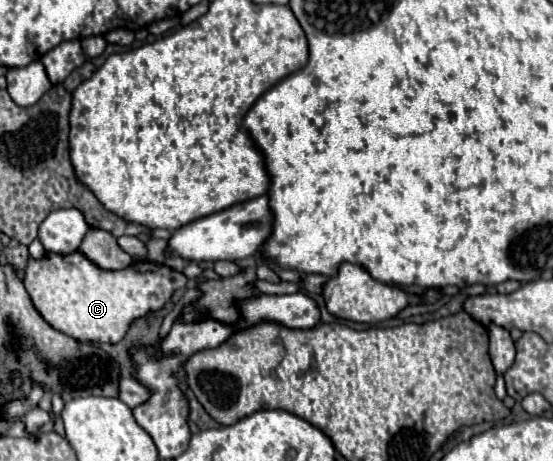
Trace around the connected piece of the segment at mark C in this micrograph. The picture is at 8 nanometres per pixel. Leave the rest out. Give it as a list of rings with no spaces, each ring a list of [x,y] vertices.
[[[72,252],[70,256],[46,254],[42,260],[28,260],[24,276],[24,286],[32,298],[32,304],[52,328],[80,342],[106,342],[106,344],[120,342],[126,336],[132,322],[146,318],[148,312],[162,310],[172,298],[174,290],[185,287],[186,283],[187,278],[181,272],[154,262],[134,262],[124,270],[106,272],[94,266],[90,260],[86,260],[80,252]]]

